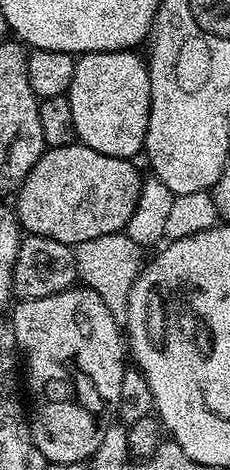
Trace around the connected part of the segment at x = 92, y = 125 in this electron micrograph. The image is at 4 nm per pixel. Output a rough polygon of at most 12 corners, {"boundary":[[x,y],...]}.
{"boundary":[[89,51],[67,98],[75,138],[135,160],[150,121],[137,52]]}

